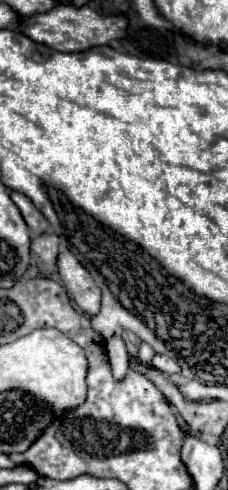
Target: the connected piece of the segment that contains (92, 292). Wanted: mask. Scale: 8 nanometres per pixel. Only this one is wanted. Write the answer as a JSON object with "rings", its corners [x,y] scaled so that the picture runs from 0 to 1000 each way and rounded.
{"rings":[[[276,510],[250,522],[250,547],[303,604],[338,616],[364,637],[417,645],[443,629],[443,592],[425,588],[399,559],[329,531],[303,510]]]}

